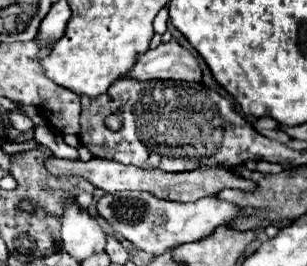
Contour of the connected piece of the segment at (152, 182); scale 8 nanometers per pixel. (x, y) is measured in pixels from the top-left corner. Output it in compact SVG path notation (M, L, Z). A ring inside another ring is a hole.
M52 157L46 161L46 167L54 175L80 175L88 179L94 187L104 189L106 193L120 193L120 191L148 191L158 199L166 201L178 201L178 203L188 203L188 201L198 201L208 195L218 195L222 189L242 189L242 191L256 191L258 185L250 179L238 177L232 169L228 167L202 167L196 171L184 171L184 173L168 173L162 169L140 169L132 165L122 165L118 161L110 159L90 159L88 163L84 161L66 161Z

